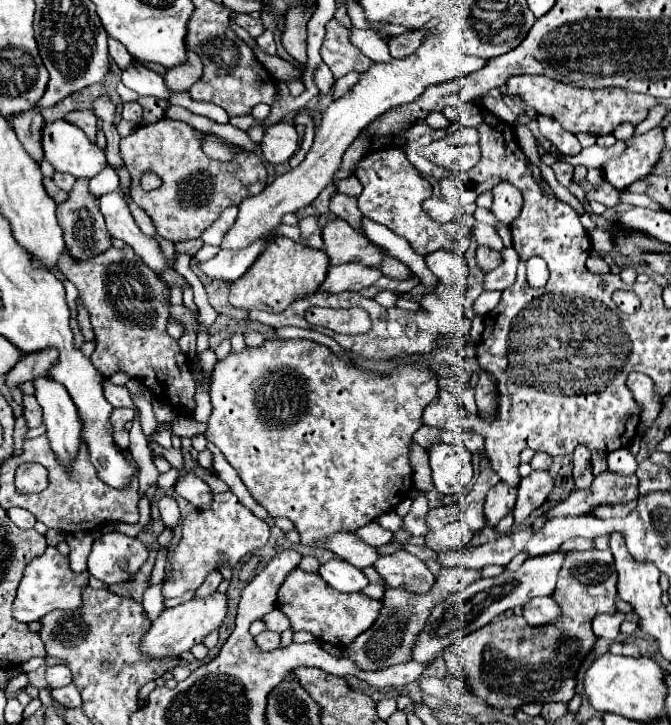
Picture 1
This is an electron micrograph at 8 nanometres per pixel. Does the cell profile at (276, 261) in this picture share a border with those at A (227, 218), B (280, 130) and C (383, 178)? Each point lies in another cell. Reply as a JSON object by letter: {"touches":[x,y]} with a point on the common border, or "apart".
{"A":"apart","B":"apart","C":"apart"}

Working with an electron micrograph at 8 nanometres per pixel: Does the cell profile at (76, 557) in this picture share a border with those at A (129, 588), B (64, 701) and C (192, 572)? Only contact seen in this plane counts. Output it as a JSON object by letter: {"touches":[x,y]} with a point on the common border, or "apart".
{"A":"apart","B":"apart","C":"apart"}

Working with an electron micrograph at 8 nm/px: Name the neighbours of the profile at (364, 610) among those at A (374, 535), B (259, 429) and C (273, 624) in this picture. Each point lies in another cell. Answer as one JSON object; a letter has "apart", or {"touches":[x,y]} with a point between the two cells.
{"A":"apart","B":"apart","C":{"touches":[285,615]}}

